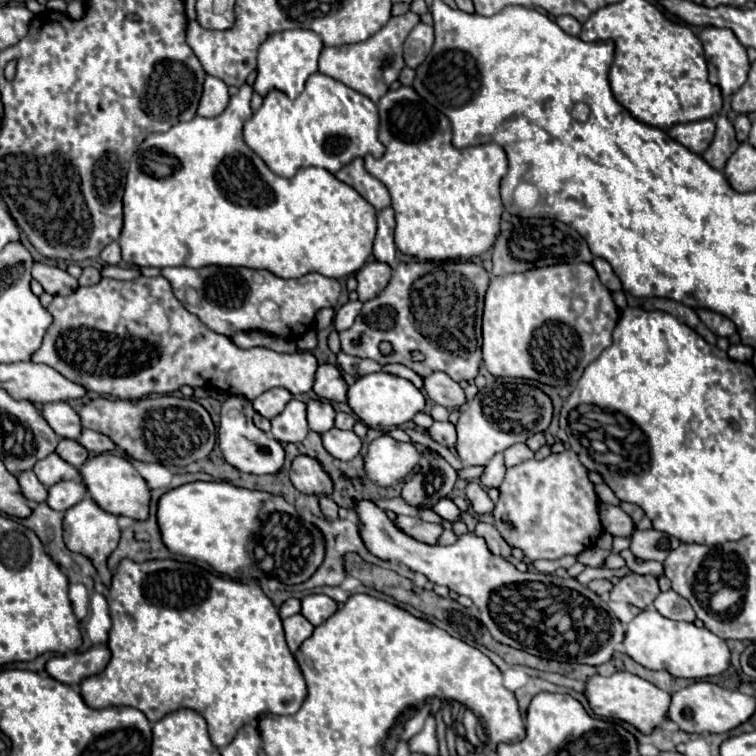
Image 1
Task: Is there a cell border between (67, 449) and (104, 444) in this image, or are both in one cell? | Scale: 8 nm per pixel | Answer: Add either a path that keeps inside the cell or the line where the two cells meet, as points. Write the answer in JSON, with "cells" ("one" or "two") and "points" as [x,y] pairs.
{"cells":"two","points":[[76,439],[76,441],[79,444],[81,444],[81,446],[83,446],[83,448],[86,448],[89,451],[90,455]]}

